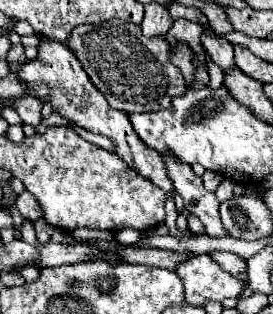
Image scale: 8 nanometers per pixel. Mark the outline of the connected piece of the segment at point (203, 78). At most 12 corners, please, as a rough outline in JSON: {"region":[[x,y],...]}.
{"region":[[177,19],[165,39],[171,45],[187,45],[197,65],[191,89],[209,83],[207,53],[201,47],[203,27]]}

